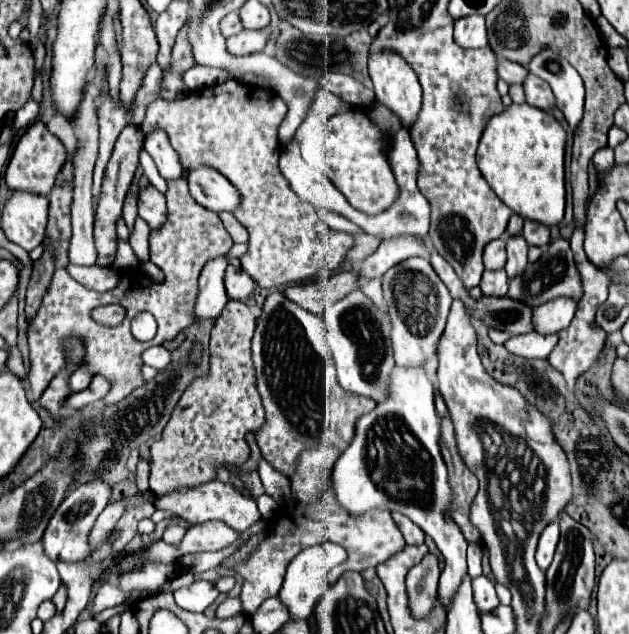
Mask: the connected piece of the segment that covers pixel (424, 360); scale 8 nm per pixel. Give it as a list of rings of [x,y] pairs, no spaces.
[[[406,258],[406,262],[398,262],[382,274],[382,294],[390,314],[390,342],[394,346],[396,364],[424,367],[428,372],[436,372],[438,340],[444,332],[452,304],[452,296],[444,282],[434,274],[434,268],[426,258]]]

